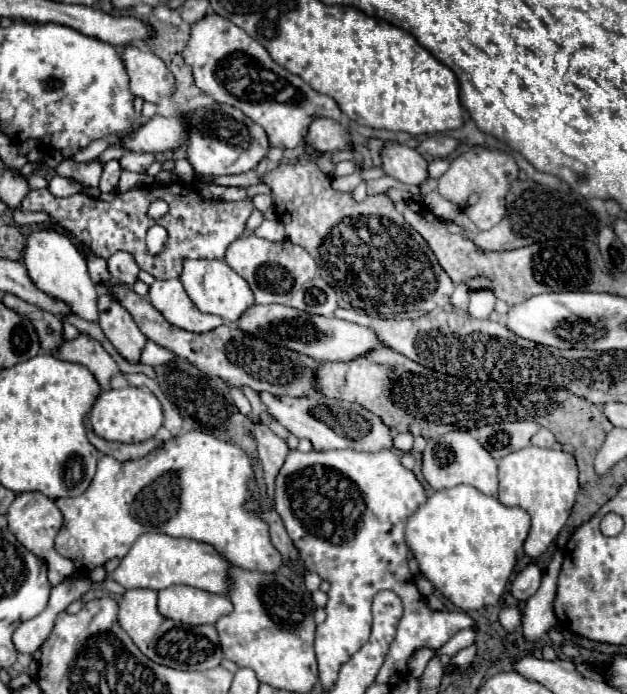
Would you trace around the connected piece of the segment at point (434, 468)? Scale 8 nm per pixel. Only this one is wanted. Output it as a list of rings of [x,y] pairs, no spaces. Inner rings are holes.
[[[453,431],[439,439],[429,439],[423,451],[423,475],[435,489],[471,485],[485,495],[497,495],[497,463],[469,433]]]

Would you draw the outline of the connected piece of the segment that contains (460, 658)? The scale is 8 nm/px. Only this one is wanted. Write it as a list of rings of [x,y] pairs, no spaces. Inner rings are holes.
[[[473,643],[473,645],[469,645],[469,647],[465,647],[465,649],[461,649],[453,659],[451,659],[451,665],[455,665],[455,667],[461,667],[461,669],[465,669],[473,659],[475,659],[475,653],[477,653],[477,645]]]

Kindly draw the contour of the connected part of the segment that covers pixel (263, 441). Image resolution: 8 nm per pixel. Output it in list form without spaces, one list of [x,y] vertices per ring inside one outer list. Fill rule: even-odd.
[[[257,423],[255,425],[255,441],[257,441],[257,449],[259,449],[259,459],[263,463],[263,477],[267,483],[267,497],[273,501],[273,485],[275,485],[275,477],[281,469],[281,465],[285,463],[285,457],[289,453],[289,447],[283,439],[279,439],[267,425]]]

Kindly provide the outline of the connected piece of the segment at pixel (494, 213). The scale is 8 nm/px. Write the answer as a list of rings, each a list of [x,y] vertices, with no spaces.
[[[477,145],[465,153],[457,155],[451,161],[449,171],[443,177],[439,177],[437,193],[441,197],[445,197],[447,201],[455,203],[465,215],[469,215],[469,219],[479,229],[491,229],[507,213],[505,197],[507,197],[509,185],[517,179],[517,173],[519,173],[519,169],[517,169],[513,155],[499,151],[499,149],[489,149],[485,145]]]

